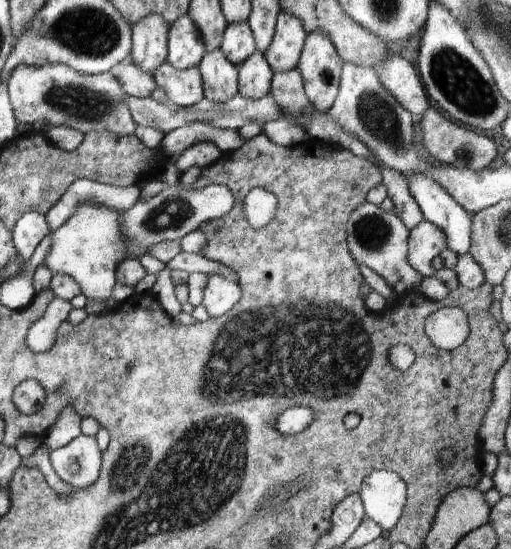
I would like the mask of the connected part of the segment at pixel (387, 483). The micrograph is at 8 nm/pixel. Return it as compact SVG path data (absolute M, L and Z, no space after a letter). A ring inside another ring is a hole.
M372 471L358 492L365 516L382 530L391 531L398 523L407 501L407 486L396 473Z

